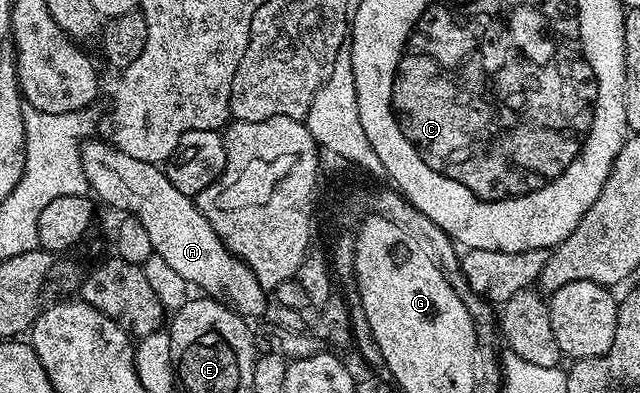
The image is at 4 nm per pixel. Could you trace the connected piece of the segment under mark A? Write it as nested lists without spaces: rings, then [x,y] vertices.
[[[87,140],[80,145],[81,168],[85,172],[85,180],[90,193],[96,199],[100,198],[107,206],[112,206],[115,210],[124,210],[124,215],[135,218],[141,222],[149,235],[153,252],[173,268],[174,272],[187,281],[188,287],[197,289],[206,297],[216,299],[228,306],[237,314],[242,314],[244,319],[252,320],[258,314],[263,314],[267,310],[267,298],[269,302],[268,291],[253,276],[253,272],[245,265],[240,258],[228,250],[225,243],[219,239],[217,232],[213,232],[213,224],[205,220],[205,216],[199,211],[195,198],[185,196],[169,184],[166,169],[160,168],[156,163],[146,162],[145,160],[133,160],[125,152],[121,152],[110,141],[95,142],[96,140]]]

